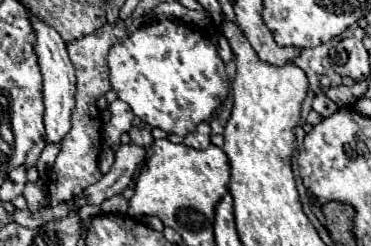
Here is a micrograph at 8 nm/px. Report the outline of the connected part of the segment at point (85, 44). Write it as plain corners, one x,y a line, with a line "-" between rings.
122,21
116,23
116,27
112,25
104,25
100,29
96,29
94,33
74,41
68,45
68,55
70,55
70,61
76,69
76,105
72,109
72,129
68,131
68,135
62,139
62,149
56,157
56,163
54,163
54,169
52,169
52,175
50,175
50,183
48,183
48,197
50,197
50,205
58,205
78,193
82,193
88,185
96,183
102,173
98,169
98,153
100,153
100,147
102,147
102,119
100,119
100,111
96,107
96,99
104,93
110,91
110,75
108,75
108,51
112,45
116,43
122,43
124,39
128,37
126,33
126,25

